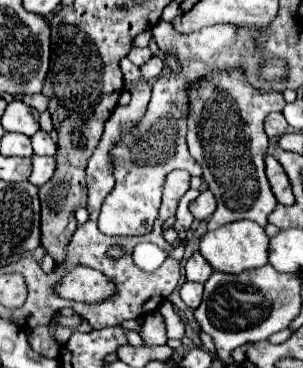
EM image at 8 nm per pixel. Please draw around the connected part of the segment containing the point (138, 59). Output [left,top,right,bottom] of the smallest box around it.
[128,47,152,67]

